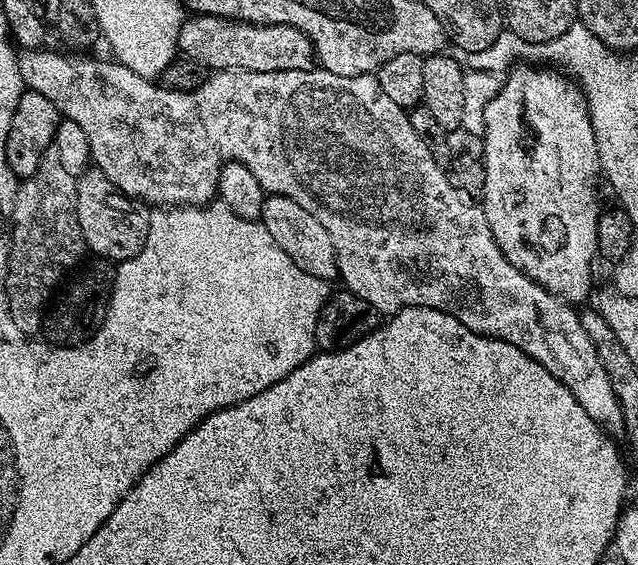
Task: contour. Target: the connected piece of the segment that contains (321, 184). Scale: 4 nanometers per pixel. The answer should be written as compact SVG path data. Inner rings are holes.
M26 50L18 57L20 74L23 85L29 91L36 94L44 94L48 102L56 106L56 110L65 119L76 122L80 130L88 138L90 147L90 159L93 167L98 168L125 194L134 200L140 200L147 206L177 206L177 205L207 205L215 199L218 190L218 172L227 160L235 160L248 170L252 170L256 182L260 182L263 192L272 196L287 196L292 202L304 206L324 230L328 230L328 238L332 238L332 246L336 250L336 262L338 263L338 276L343 280L345 291L356 294L368 302L368 306L375 308L380 314L393 314L402 308L412 306L424 306L432 310L450 312L468 330L472 330L477 336L491 336L497 340L508 342L516 346L516 350L522 350L552 378L556 378L572 394L575 404L584 406L584 414L591 416L598 424L607 430L621 429L622 408L618 404L616 394L612 394L612 382L608 382L608 374L604 374L604 366L600 363L600 357L596 354L596 346L588 339L588 333L582 325L582 317L565 300L559 300L544 286L540 286L528 274L516 270L496 246L496 238L492 238L492 230L488 226L488 218L484 214L481 203L467 192L456 190L452 186L447 169L436 164L436 159L429 152L428 146L421 140L416 130L412 128L412 122L407 109L396 106L380 90L380 82L377 75L369 76L345 76L344 74L332 74L321 66L315 66L308 70L284 70L283 72L245 72L244 70L228 70L222 72L211 71L198 88L190 92L175 92L172 88L159 86L153 79L136 74L128 70L128 66L118 63L113 58L107 60L77 60L77 55L61 56L58 52L46 52L47 50Z

